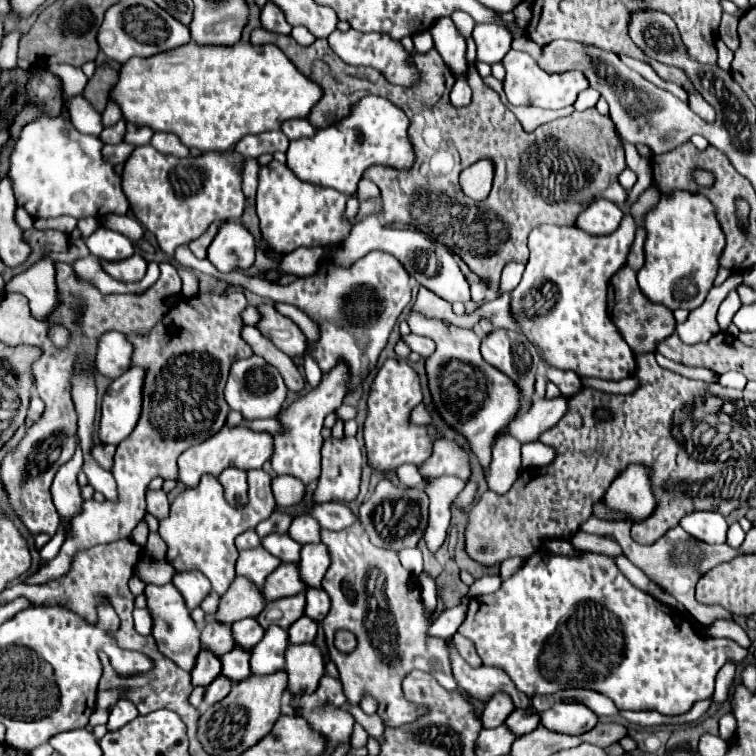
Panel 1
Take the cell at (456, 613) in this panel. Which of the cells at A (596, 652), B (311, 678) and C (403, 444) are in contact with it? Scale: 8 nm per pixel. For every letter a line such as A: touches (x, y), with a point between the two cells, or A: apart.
A: touches (465, 616)
B: apart
C: apart

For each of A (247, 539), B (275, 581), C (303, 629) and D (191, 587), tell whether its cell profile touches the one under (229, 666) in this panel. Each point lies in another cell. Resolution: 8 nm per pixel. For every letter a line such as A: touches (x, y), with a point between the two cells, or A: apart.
A: apart
B: apart
C: apart
D: apart

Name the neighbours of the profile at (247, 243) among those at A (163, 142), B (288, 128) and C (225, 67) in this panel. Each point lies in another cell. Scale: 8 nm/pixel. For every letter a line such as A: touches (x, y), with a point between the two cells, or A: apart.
A: apart
B: apart
C: apart

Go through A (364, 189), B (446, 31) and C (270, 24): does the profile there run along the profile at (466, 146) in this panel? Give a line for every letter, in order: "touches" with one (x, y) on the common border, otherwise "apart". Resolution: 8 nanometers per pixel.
A: touches (375, 185)
B: touches (441, 57)
C: touches (274, 32)

